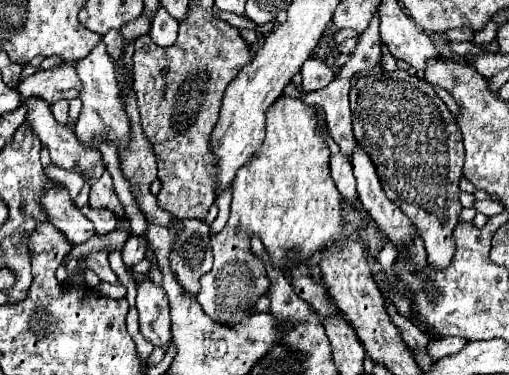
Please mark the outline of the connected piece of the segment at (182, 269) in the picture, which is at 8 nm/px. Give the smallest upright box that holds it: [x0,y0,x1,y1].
[171,220,213,294]

